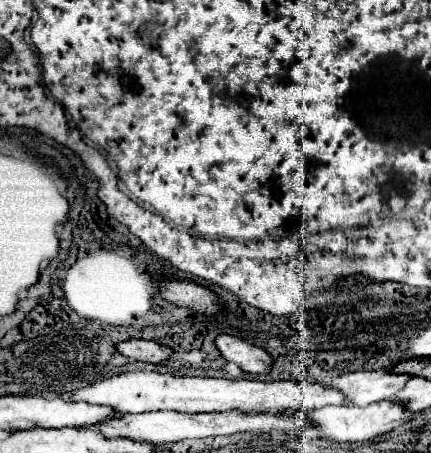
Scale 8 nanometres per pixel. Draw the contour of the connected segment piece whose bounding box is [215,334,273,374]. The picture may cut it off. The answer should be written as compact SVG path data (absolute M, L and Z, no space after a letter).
M221 334L217 340L215 340L221 356L229 362L235 362L243 372L249 372L249 374L267 374L273 366L273 360L271 356L253 346L253 344L247 344L245 340L241 338L235 338L235 336L227 336L227 334Z

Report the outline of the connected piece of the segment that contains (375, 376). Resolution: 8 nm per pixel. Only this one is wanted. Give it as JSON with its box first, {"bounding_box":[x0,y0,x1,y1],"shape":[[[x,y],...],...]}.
{"bounding_box":[329,370,409,406],"shape":[[[377,370],[377,372],[353,372],[335,378],[329,386],[341,390],[351,404],[367,406],[379,400],[393,398],[409,380],[409,374],[395,374],[391,370]]]}

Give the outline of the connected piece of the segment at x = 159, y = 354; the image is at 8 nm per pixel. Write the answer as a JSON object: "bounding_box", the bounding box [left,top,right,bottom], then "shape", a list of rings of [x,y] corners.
{"bounding_box":[117,340,173,364],"shape":[[[127,340],[117,344],[117,350],[125,354],[129,360],[149,362],[149,364],[161,364],[163,360],[169,360],[173,350],[159,342],[147,342],[147,340]]]}

